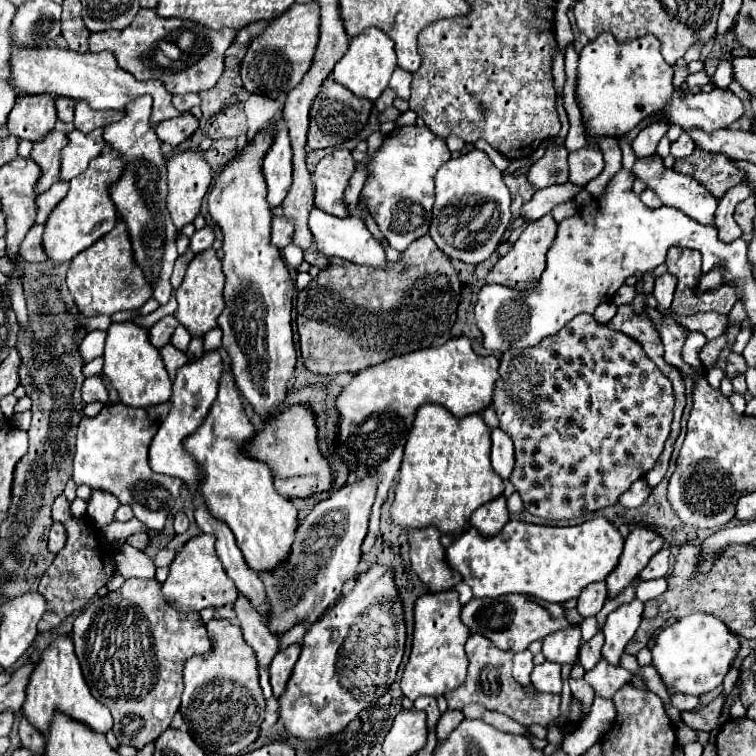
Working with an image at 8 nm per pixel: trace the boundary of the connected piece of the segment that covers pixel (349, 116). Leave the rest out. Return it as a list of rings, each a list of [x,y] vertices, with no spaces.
[[[327,77],[321,85],[319,95],[315,97],[315,103],[311,105],[307,147],[309,149],[327,149],[327,147],[339,147],[345,141],[355,139],[359,135],[359,131],[367,125],[371,109],[373,109],[373,103],[369,99],[359,99],[357,95],[347,91],[343,85],[339,85]]]

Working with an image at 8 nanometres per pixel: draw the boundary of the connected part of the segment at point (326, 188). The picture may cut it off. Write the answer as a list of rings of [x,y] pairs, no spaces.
[[[339,149],[323,157],[317,163],[315,173],[311,175],[315,185],[315,205],[331,215],[347,217],[349,207],[343,201],[353,171],[355,171],[355,161],[347,149]]]

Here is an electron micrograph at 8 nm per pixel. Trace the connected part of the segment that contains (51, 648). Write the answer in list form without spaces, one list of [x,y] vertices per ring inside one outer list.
[[[59,635],[57,639],[51,641],[51,645],[45,647],[45,651],[39,655],[39,661],[33,667],[33,673],[29,675],[29,683],[25,689],[23,713],[29,719],[29,723],[35,725],[41,733],[47,731],[47,719],[53,715],[53,709],[59,709],[69,717],[87,723],[89,727],[93,727],[93,731],[99,731],[99,733],[105,733],[107,729],[111,729],[111,723],[113,723],[107,707],[95,701],[93,695],[89,693],[89,687],[83,679],[81,665],[75,657],[73,641],[69,635]]]

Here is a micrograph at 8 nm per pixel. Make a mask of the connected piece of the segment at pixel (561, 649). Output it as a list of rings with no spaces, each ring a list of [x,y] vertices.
[[[571,623],[563,631],[553,631],[543,639],[543,655],[547,661],[553,663],[573,663],[579,655],[579,641],[581,641],[581,629],[577,623]]]

